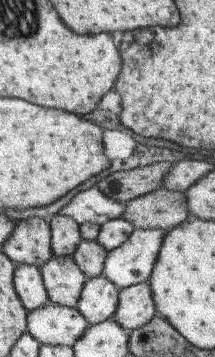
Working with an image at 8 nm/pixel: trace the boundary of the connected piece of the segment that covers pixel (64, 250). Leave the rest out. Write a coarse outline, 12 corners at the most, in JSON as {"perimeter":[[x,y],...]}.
{"perimeter":[[57,215],[52,228],[53,254],[68,257],[83,240],[76,220]]}

